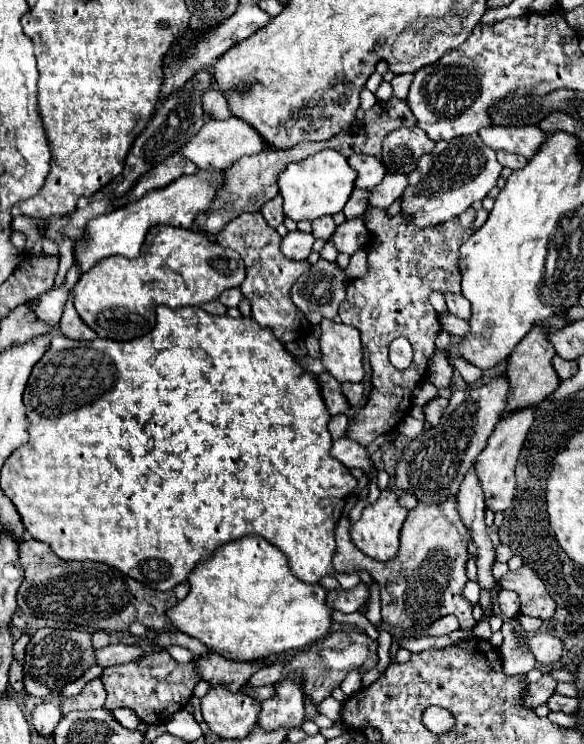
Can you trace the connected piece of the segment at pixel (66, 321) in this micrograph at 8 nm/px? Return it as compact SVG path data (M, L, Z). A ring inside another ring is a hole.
M70 291L68 297L68 301L66 301L66 305L64 305L62 319L60 319L60 331L62 331L64 335L68 335L70 339L96 339L96 337L98 337L96 331L92 331L92 329L80 319L80 315L76 313L72 291Z

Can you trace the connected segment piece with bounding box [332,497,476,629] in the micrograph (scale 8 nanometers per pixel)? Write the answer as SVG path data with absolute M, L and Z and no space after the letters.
M448 499L440 505L424 505L418 503L402 527L402 541L398 555L390 561L382 561L372 565L372 559L360 553L348 535L350 521L342 517L334 529L336 535L336 553L332 557L334 569L338 573L360 573L362 569L372 575L380 589L380 605L382 605L382 621L400 629L412 627L430 627L436 619L444 615L456 615L462 629L470 629L476 625L472 617L472 605L462 595L466 577L466 561L468 561L468 541L470 533L464 529L460 515L456 513L456 499Z

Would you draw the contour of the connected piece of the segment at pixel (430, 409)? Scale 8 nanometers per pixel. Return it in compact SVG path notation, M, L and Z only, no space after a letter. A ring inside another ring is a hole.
M434 397L432 401L428 401L424 405L424 417L426 417L426 421L430 425L436 425L436 421L440 421L442 411L446 409L446 405L448 405L448 399L442 399L442 397Z

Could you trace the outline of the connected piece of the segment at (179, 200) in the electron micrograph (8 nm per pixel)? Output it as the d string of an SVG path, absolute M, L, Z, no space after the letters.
M200 169L196 175L180 177L174 183L166 185L164 189L148 191L140 201L134 201L132 205L120 207L112 213L104 213L100 217L94 217L86 223L86 229L80 239L76 239L74 247L74 263L78 265L80 273L90 271L100 259L122 255L128 259L136 259L140 255L140 243L144 241L146 233L154 225L174 225L174 227L186 227L190 229L194 225L194 219L198 213L206 211L206 207L212 203L216 189L220 189L220 169Z

